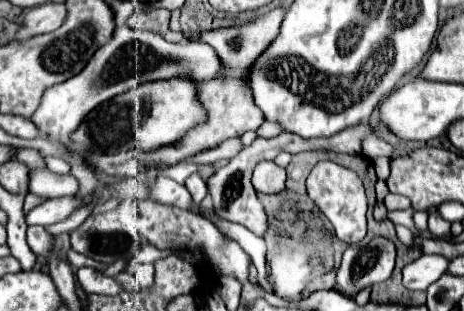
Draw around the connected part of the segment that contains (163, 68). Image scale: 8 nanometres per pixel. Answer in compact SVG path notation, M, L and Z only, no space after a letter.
M116 27L112 39L92 55L84 71L76 77L50 87L44 91L44 99L40 107L32 115L32 123L38 131L62 145L70 145L70 135L80 127L84 117L98 107L100 103L134 89L138 83L170 79L176 75L188 75L196 81L212 79L220 69L220 61L214 49L202 41L184 41L184 43L168 43L160 33L152 31L136 31L130 27Z

